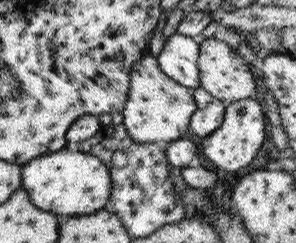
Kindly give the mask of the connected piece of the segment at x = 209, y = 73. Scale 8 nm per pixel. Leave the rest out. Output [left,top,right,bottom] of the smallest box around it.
[196,36,256,104]

